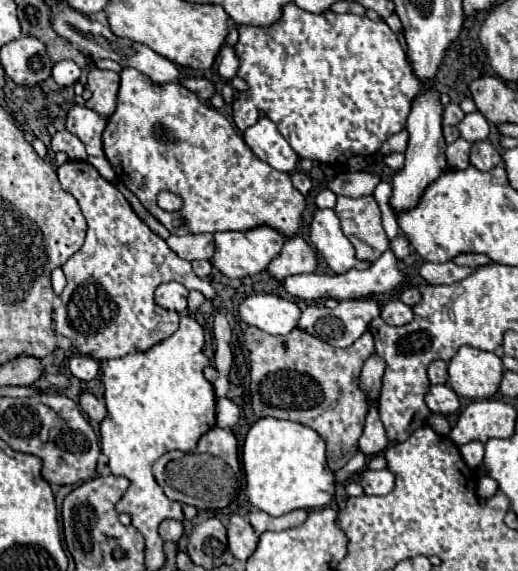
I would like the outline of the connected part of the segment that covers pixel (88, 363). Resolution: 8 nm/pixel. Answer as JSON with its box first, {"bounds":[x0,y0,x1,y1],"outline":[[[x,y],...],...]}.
{"bounds":[70,356,100,382],"outline":[[[74,356],[70,360],[70,372],[72,372],[72,376],[88,382],[88,380],[94,380],[98,376],[100,364],[90,356]]]}

